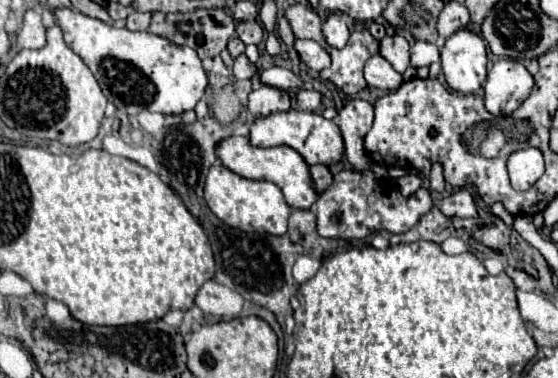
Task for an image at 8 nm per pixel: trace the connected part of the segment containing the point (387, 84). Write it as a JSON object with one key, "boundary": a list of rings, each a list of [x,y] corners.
{"boundary":[[[374,54],[366,62],[366,66],[364,66],[364,78],[366,78],[368,86],[380,88],[380,90],[388,90],[388,92],[396,90],[404,82],[402,74],[398,74],[390,66],[390,62],[386,58],[382,58],[380,54]]]}

